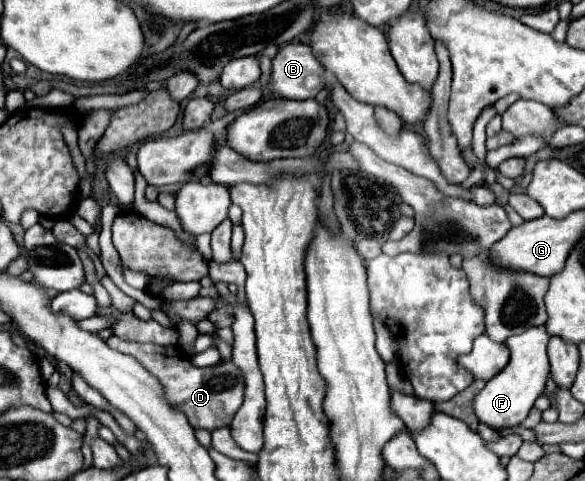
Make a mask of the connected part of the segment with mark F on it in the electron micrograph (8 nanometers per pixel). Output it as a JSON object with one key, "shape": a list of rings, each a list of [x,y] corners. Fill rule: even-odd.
{"shape":[[[544,325],[532,327],[524,331],[522,335],[514,335],[506,339],[506,345],[510,349],[510,361],[508,365],[496,373],[486,387],[474,397],[474,411],[476,417],[494,427],[494,429],[504,429],[504,427],[514,427],[520,425],[530,409],[534,407],[534,401],[544,393],[550,369],[548,369],[548,355],[546,355],[546,345],[548,345],[548,331]]]}

